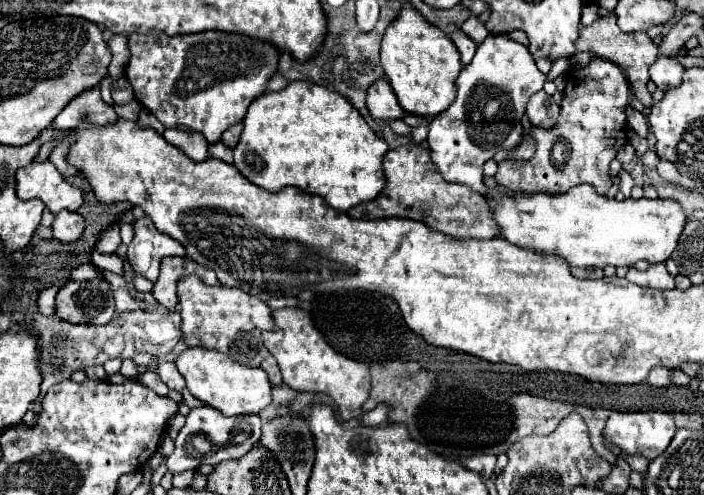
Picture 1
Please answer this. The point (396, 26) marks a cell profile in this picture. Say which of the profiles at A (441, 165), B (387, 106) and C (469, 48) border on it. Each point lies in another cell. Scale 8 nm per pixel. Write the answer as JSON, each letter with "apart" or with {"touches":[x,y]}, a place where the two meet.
{"A":{"touches":[453,98]},"B":{"touches":[395,95]},"C":{"touches":[456,48]}}

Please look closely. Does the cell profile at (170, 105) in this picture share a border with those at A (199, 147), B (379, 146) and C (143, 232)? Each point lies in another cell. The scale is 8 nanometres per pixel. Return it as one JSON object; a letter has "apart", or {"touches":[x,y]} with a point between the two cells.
{"A":{"touches":[191,129]},"B":{"touches":[250,103]},"C":"apart"}

